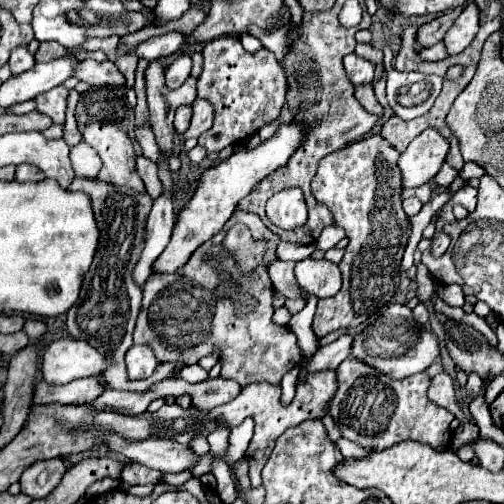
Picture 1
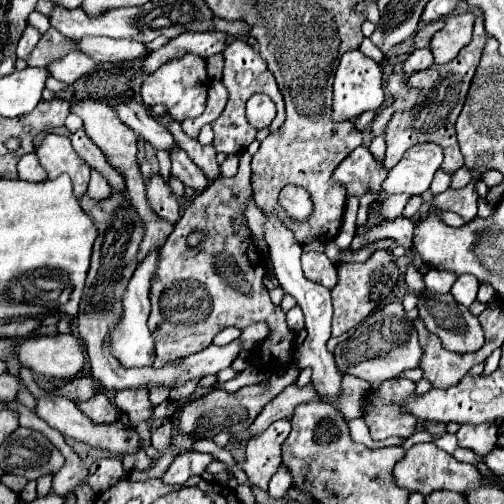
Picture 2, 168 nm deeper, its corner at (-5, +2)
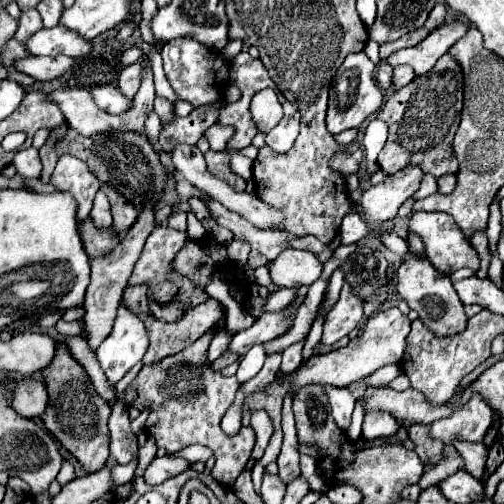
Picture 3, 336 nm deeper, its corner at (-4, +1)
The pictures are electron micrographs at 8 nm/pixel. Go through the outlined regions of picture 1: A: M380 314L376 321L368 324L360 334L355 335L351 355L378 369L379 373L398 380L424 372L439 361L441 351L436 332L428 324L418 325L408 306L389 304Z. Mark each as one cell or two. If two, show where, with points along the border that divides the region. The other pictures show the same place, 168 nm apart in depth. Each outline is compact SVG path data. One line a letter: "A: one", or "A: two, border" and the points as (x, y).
A: one

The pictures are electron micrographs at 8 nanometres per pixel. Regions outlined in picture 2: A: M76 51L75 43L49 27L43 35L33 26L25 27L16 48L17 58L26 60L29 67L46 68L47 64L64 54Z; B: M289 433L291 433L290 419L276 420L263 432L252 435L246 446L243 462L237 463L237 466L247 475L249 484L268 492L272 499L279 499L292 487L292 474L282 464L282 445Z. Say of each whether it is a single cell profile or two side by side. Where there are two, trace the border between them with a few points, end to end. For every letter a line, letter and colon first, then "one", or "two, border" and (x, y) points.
A: two, border (41, 35), (34, 47), (26, 59)
B: two, border (281, 463), (270, 477), (267, 485), (268, 491)

